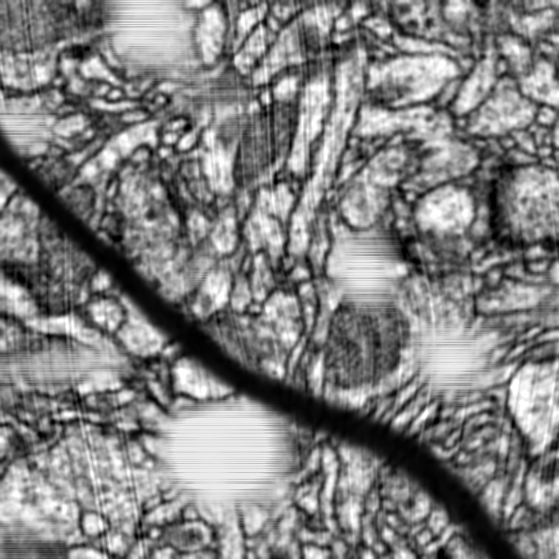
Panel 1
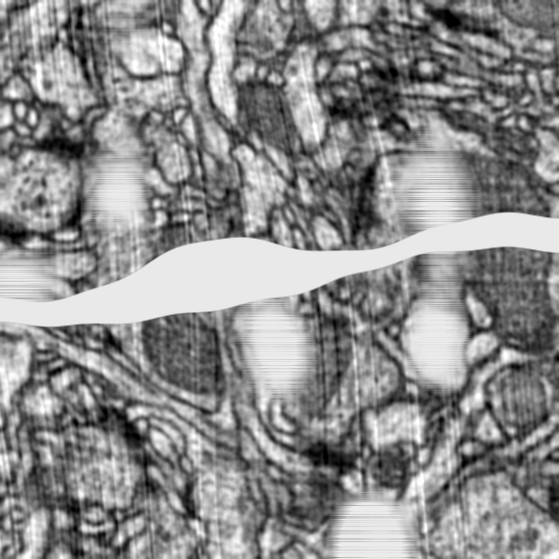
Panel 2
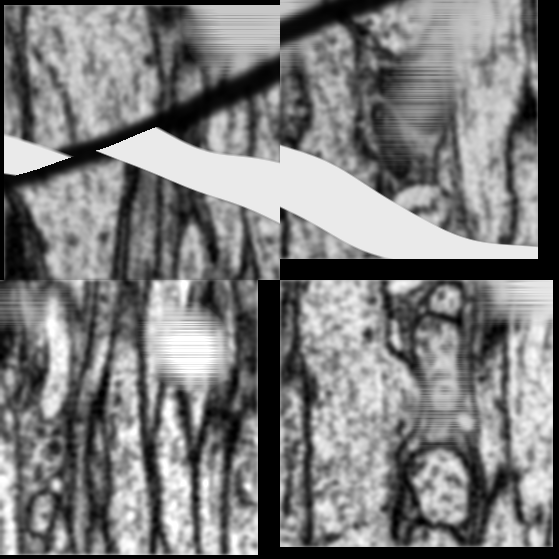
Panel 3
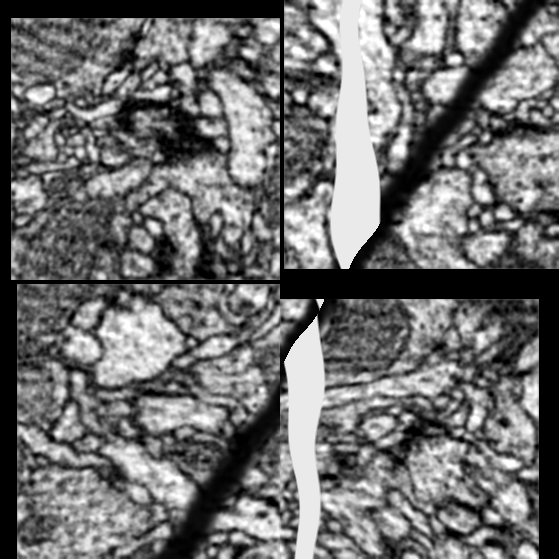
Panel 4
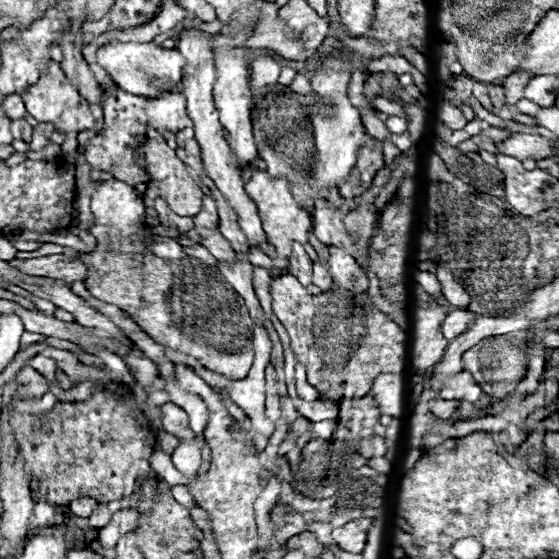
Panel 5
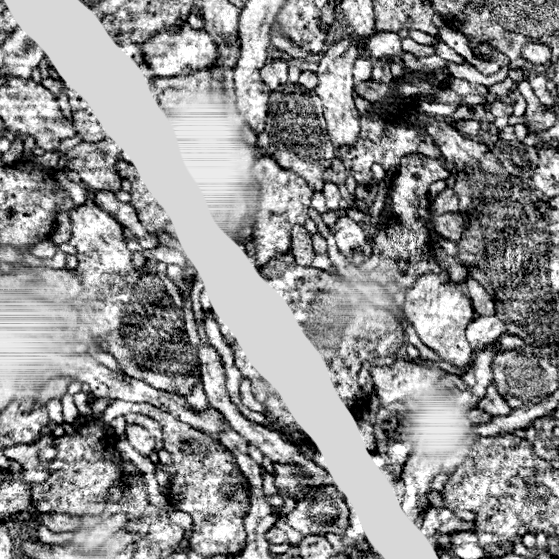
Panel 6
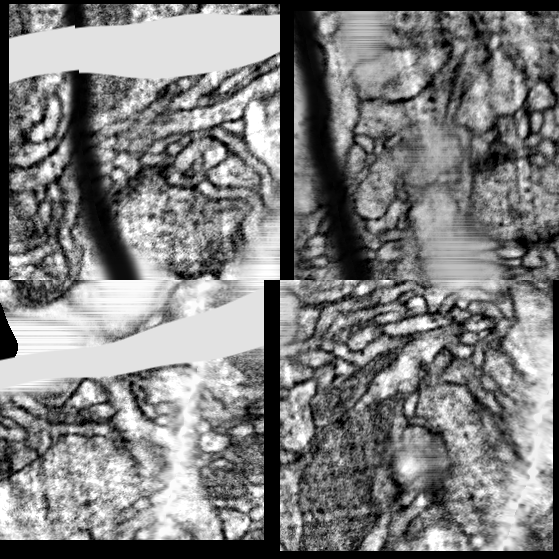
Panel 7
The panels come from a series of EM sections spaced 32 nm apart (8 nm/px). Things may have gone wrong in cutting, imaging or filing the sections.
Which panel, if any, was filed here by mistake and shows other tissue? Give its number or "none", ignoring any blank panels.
3

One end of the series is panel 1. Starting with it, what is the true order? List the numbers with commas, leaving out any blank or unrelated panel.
1, 5, 7, 2, 6, 4

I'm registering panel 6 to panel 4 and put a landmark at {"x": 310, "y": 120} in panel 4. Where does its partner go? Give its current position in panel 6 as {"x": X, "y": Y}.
{"x": 284, "y": 98}

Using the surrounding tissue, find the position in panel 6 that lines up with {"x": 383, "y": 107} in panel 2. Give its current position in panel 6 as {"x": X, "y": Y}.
{"x": 409, "y": 112}

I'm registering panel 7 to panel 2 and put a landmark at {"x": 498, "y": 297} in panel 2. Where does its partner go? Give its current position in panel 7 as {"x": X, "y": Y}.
{"x": 349, "y": 534}

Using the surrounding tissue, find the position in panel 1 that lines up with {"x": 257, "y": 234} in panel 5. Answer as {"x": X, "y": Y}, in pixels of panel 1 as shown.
{"x": 295, "y": 246}

